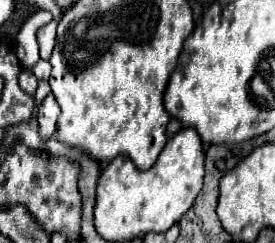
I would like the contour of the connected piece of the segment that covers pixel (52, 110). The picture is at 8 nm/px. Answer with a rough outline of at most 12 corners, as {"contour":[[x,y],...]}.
{"contour":[[48,95],[38,109],[40,137],[50,139],[56,131],[60,107]]}

